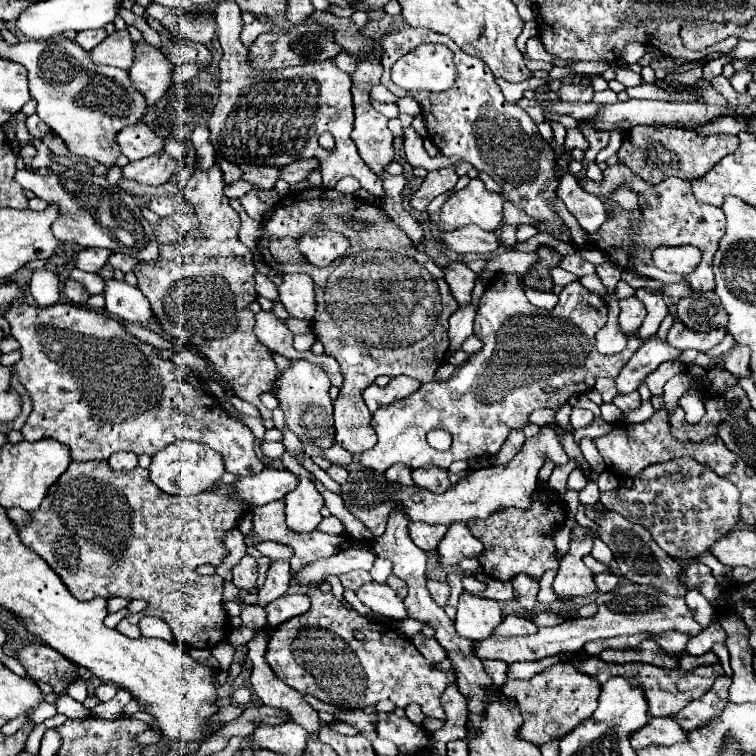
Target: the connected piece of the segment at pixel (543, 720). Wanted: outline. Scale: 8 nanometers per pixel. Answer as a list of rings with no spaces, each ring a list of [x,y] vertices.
[[[558,662],[550,666],[548,670],[536,674],[530,680],[510,680],[502,686],[502,694],[516,702],[524,722],[518,728],[518,736],[526,742],[532,742],[536,746],[542,746],[546,742],[558,740],[570,730],[574,730],[580,722],[588,720],[592,712],[598,706],[600,696],[600,684],[592,680],[590,676],[578,672],[568,662]]]

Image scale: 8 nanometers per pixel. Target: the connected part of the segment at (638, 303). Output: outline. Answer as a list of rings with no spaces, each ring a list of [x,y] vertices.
[[[636,296],[620,300],[620,326],[622,326],[622,332],[626,332],[626,334],[636,332],[642,324],[644,316],[646,316],[646,308],[644,308],[642,300],[638,300]]]

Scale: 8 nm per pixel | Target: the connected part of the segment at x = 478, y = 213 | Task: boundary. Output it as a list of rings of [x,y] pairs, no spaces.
[[[476,178],[444,202],[438,214],[430,214],[430,220],[446,232],[454,232],[466,224],[480,224],[484,230],[496,230],[502,222],[502,204],[504,198],[488,192],[484,182]]]

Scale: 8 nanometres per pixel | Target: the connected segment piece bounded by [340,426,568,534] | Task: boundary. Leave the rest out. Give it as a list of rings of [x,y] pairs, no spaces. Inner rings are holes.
[[[544,426],[540,430],[540,436],[526,438],[524,448],[516,454],[516,458],[510,464],[474,470],[468,476],[464,476],[458,484],[450,486],[444,494],[434,494],[418,486],[396,488],[396,484],[388,484],[388,480],[384,480],[384,474],[368,472],[368,468],[360,468],[358,460],[352,460],[346,466],[348,480],[340,486],[340,496],[348,508],[358,508],[358,520],[374,534],[378,534],[386,526],[390,512],[396,508],[402,508],[402,512],[410,520],[444,526],[450,526],[452,522],[468,522],[472,518],[486,518],[492,512],[508,506],[528,508],[528,504],[532,504],[532,492],[536,490],[538,470],[544,464],[544,456],[550,456],[556,464],[568,462],[568,456],[558,440],[560,430],[562,428],[558,426]]]

